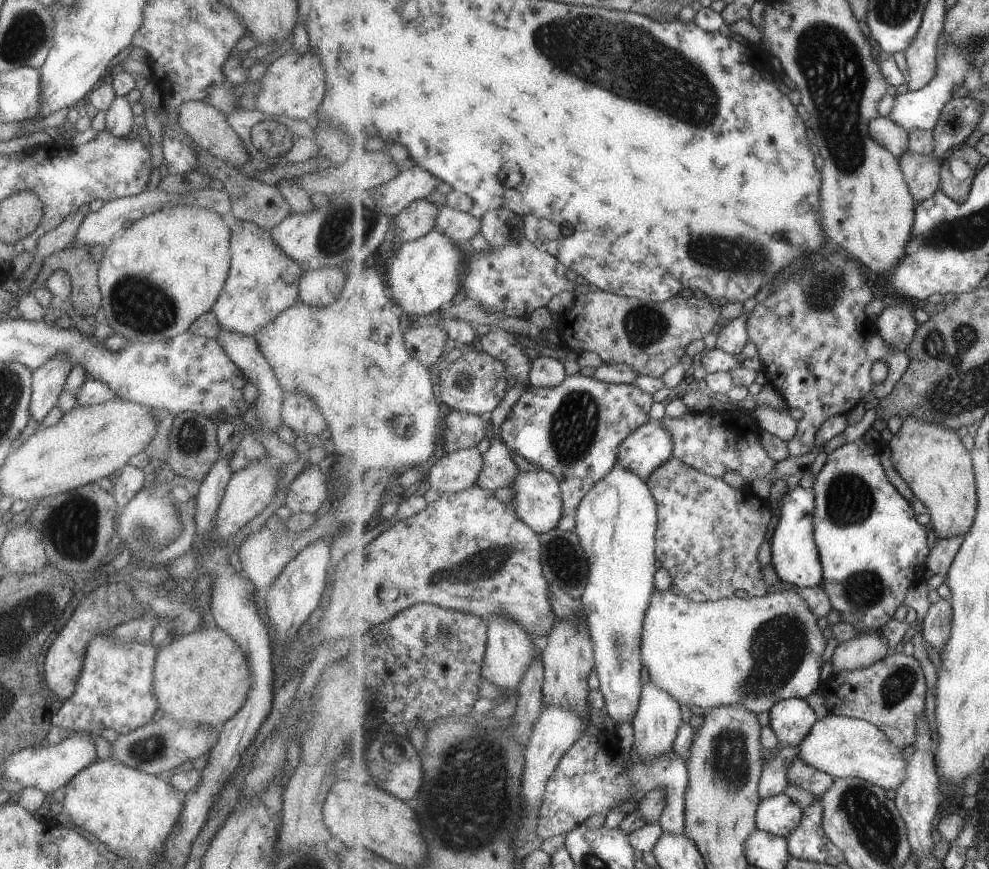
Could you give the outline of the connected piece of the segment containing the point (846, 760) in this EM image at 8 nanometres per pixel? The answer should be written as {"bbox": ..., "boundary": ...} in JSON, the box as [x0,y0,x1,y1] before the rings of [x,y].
{"bbox":[800,713,910,792],"boundary":[[[831,713],[818,720],[817,726],[814,726],[800,748],[800,756],[808,764],[832,774],[835,778],[860,778],[898,792],[908,776],[910,757],[904,755],[904,750],[898,748],[882,728],[868,720]]]}

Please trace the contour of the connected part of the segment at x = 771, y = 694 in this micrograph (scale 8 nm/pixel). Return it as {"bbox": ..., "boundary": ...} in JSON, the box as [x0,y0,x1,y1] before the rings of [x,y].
{"bbox":[642,589,826,714],"boundary":[[[787,589],[748,600],[735,596],[700,603],[674,590],[656,590],[642,646],[651,678],[682,704],[705,710],[742,704],[764,714],[782,700],[809,698],[823,684],[826,636],[808,602]]]}

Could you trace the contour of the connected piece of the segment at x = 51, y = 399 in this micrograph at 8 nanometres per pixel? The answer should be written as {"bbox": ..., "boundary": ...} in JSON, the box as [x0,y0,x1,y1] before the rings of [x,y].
{"bbox":[29,354,73,427],"boundary":[[[64,354],[52,356],[46,364],[33,371],[33,394],[29,405],[29,416],[44,427],[42,420],[54,407],[58,407],[58,396],[65,390],[66,380],[73,369],[72,362]]]}

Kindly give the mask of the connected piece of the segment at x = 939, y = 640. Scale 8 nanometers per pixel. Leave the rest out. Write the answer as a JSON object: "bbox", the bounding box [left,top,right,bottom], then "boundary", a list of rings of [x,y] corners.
{"bbox":[923,599,954,656],"boundary":[[[941,599],[940,602],[930,607],[925,617],[925,627],[923,628],[925,640],[938,649],[940,656],[944,652],[946,642],[952,636],[952,624],[954,623],[953,602]]]}

